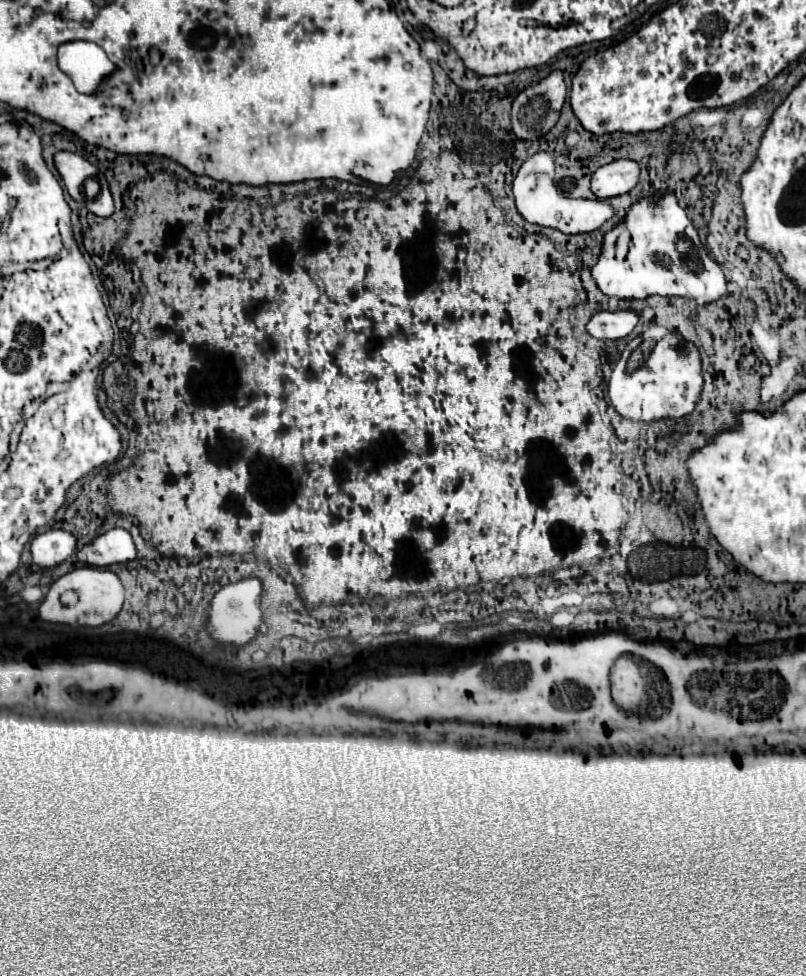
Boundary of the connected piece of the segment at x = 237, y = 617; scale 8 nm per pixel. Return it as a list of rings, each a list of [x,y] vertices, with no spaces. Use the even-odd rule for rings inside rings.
[[[247,578],[241,580],[237,584],[229,584],[223,586],[215,598],[211,600],[211,608],[209,608],[209,632],[211,636],[219,642],[219,644],[235,644],[235,646],[243,646],[247,644],[259,628],[263,628],[261,622],[261,608],[259,608],[259,596],[261,596],[263,588],[261,582],[257,578]]]

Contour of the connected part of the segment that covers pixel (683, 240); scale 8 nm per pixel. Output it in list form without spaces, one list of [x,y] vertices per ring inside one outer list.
[[[671,190],[663,192],[661,196],[645,196],[629,206],[625,218],[603,234],[601,254],[595,266],[591,268],[591,276],[603,294],[621,300],[635,300],[635,298],[647,298],[651,294],[661,294],[661,296],[687,296],[693,298],[697,304],[705,304],[727,294],[721,266],[705,250],[695,224],[691,222],[685,208],[679,204],[675,192]]]

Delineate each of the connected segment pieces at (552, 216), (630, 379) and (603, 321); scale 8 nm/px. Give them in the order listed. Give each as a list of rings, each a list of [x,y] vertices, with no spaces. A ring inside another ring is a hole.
[[[537,152],[531,158],[523,162],[519,168],[515,180],[513,180],[513,194],[519,214],[539,226],[557,228],[565,234],[579,234],[579,232],[591,232],[599,228],[607,218],[611,218],[611,208],[603,200],[585,200],[585,198],[567,198],[561,194],[561,190],[555,184],[555,162],[549,152]],[[599,208],[603,208],[603,216],[599,214]]]
[[[669,332],[663,340],[655,344],[649,358],[635,370],[627,368],[627,360],[639,348],[643,338],[633,338],[627,342],[621,358],[617,360],[611,380],[609,380],[609,398],[615,410],[621,416],[633,416],[635,420],[659,420],[659,418],[681,418],[691,414],[699,392],[703,386],[701,376],[701,358],[697,348],[683,340],[677,332]]]
[[[633,308],[625,310],[601,310],[595,312],[589,322],[585,324],[585,330],[589,336],[597,340],[621,340],[627,338],[639,322],[639,314]]]

